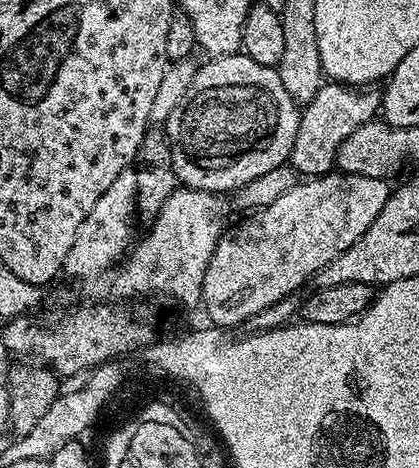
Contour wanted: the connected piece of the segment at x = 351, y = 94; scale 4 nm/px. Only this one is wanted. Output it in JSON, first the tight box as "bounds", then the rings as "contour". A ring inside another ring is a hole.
{"bounds":[289,81,382,178],"contour":[[[327,81],[310,102],[301,107],[298,115],[296,144],[292,144],[289,165],[306,178],[321,178],[331,173],[338,161],[338,149],[356,128],[375,121],[382,104],[382,95],[374,88],[343,86],[341,82]]]}

